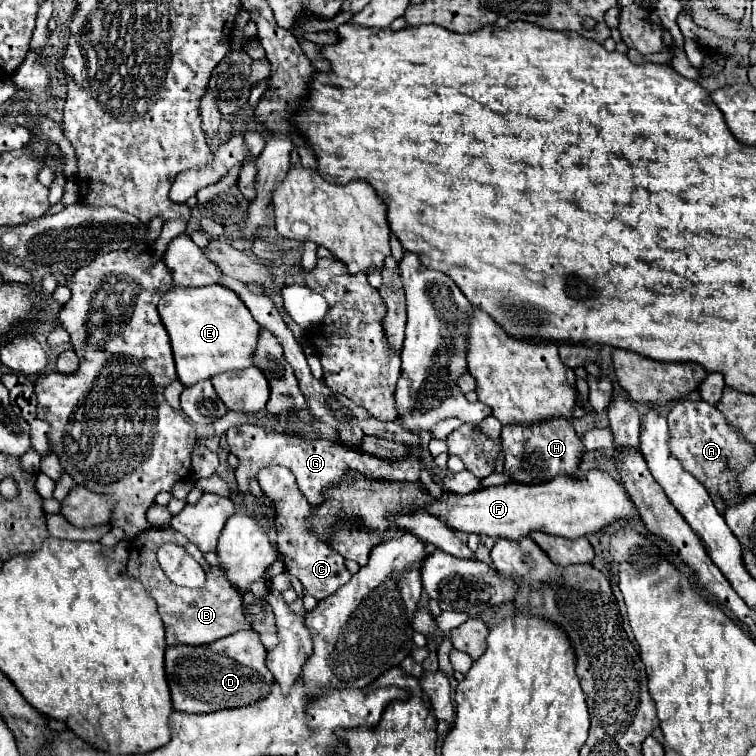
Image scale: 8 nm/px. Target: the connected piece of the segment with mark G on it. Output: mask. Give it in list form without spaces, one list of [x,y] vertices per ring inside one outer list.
[[[242,424],[242,426],[234,426],[228,428],[226,432],[226,442],[230,452],[240,460],[240,466],[236,470],[236,482],[238,482],[238,492],[242,496],[250,494],[250,482],[256,480],[258,470],[266,468],[266,466],[284,466],[288,468],[294,476],[296,482],[302,490],[302,494],[306,494],[308,502],[312,506],[318,506],[324,500],[324,490],[332,484],[338,484],[344,476],[344,472],[348,470],[356,470],[360,474],[368,474],[374,480],[410,480],[416,482],[418,474],[420,474],[420,464],[418,458],[410,454],[410,458],[402,460],[402,462],[384,462],[384,460],[374,460],[372,464],[366,464],[366,456],[364,452],[356,452],[350,450],[338,442],[330,442],[330,440],[304,440],[298,434],[290,434],[290,432],[282,432],[282,430],[272,430],[272,428],[262,428],[262,426],[252,426],[252,424]]]

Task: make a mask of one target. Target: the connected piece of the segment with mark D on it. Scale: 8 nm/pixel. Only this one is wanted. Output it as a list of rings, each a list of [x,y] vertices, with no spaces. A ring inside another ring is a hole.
[[[254,630],[236,632],[204,646],[170,646],[166,650],[166,676],[174,708],[192,714],[260,702],[274,684],[274,676],[266,668],[266,648]]]

